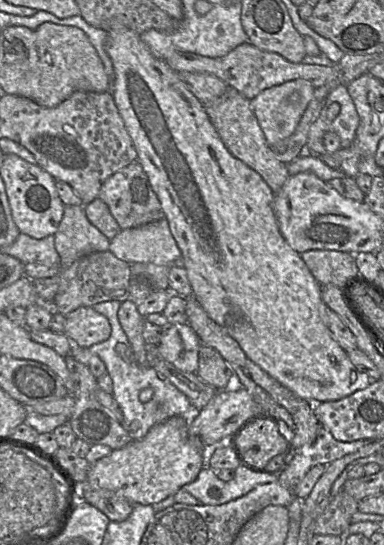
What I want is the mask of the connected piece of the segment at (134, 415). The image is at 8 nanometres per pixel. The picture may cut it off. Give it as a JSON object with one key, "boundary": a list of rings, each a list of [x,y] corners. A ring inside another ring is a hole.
{"boundary":[[[112,300],[92,306],[95,311],[108,318],[112,331],[106,341],[89,347],[89,350],[101,358],[106,366],[107,373],[112,379],[112,395],[123,413],[121,425],[133,440],[139,440],[143,438],[154,425],[173,416],[191,418],[195,409],[183,392],[168,380],[161,380],[158,377],[154,367],[137,364],[128,337],[123,331],[118,319],[120,305],[121,302]],[[145,388],[153,389],[153,396],[150,401],[143,403],[139,399],[139,393]]]}

